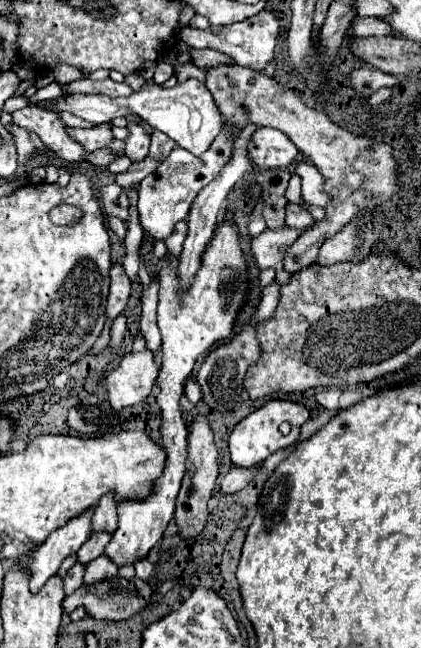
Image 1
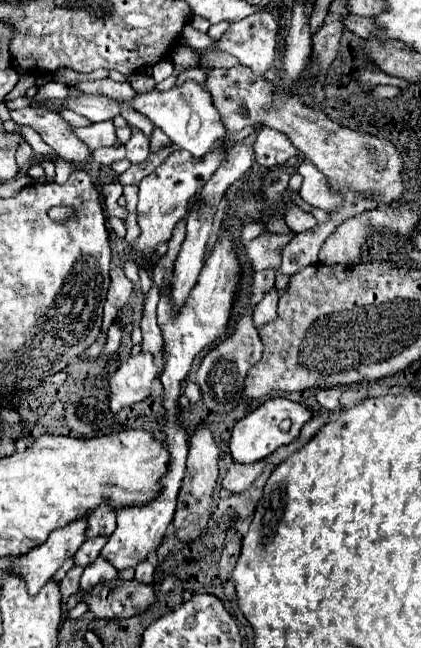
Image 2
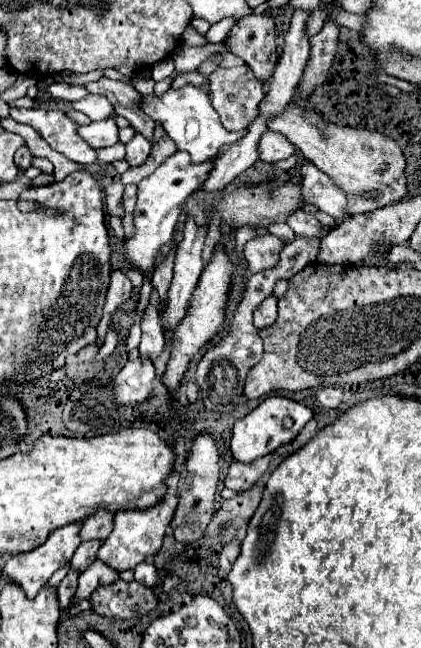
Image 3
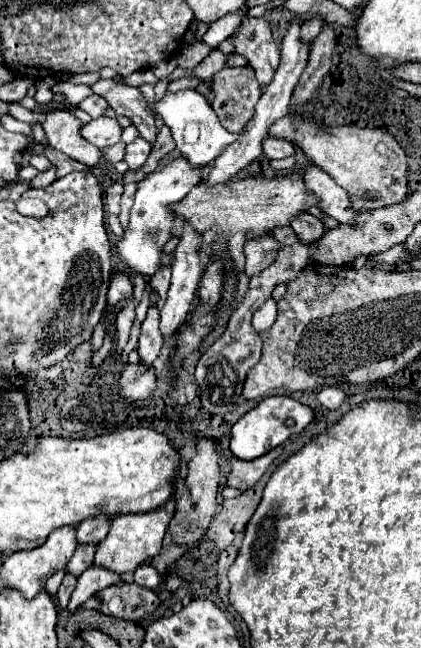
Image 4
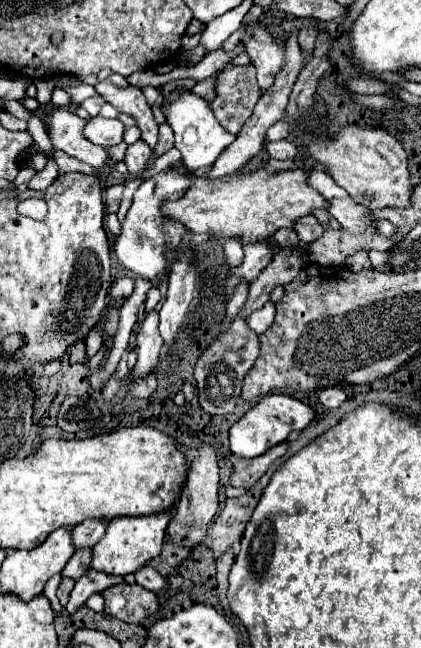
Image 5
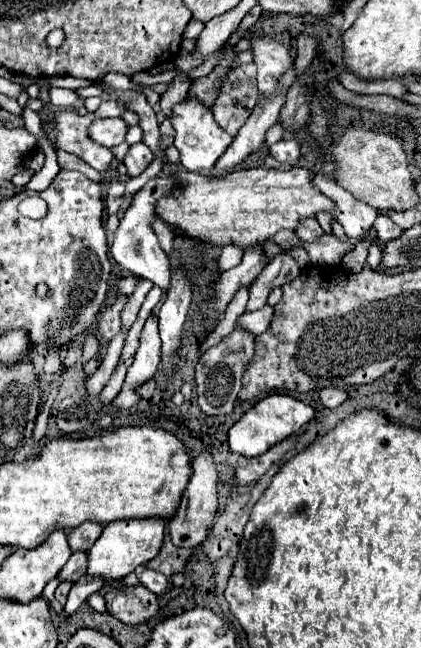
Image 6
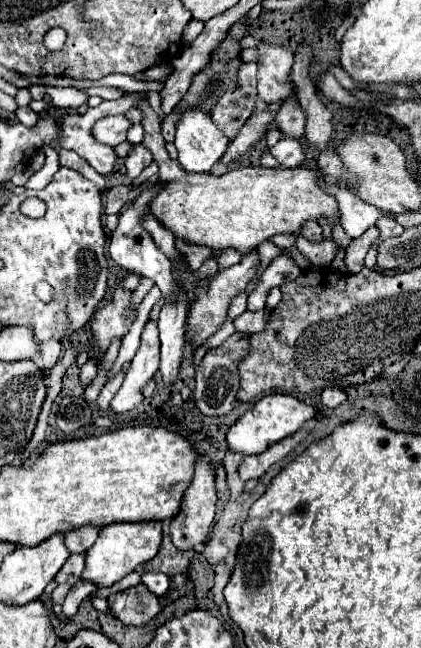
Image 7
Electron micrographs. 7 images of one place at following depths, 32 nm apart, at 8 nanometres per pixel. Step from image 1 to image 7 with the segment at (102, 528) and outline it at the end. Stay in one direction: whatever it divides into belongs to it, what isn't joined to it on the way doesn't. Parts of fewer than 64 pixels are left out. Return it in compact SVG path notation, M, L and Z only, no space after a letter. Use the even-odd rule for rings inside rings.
M84 526L78 528L76 532L68 532L64 536L64 544L70 554L84 554L96 542L96 536L98 536L98 528Z

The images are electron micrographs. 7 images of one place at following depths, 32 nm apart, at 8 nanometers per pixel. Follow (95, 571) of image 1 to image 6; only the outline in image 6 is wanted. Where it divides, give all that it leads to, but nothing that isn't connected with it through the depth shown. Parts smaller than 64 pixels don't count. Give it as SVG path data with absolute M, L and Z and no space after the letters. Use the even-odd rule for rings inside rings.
M82 576L70 590L68 594L68 600L66 600L66 606L64 606L64 612L66 614L74 614L78 610L78 606L94 592L98 592L104 584L100 584L100 580L88 580L88 576Z

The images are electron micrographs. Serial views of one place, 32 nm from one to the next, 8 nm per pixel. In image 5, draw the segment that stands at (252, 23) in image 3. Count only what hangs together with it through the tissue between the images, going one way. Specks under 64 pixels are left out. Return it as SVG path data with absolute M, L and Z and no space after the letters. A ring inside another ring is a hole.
M260 22L248 26L248 34L242 38L242 42L252 58L252 64L256 66L256 78L260 90L268 92L270 86L274 84L276 74L286 66L284 48L274 42L274 38Z

